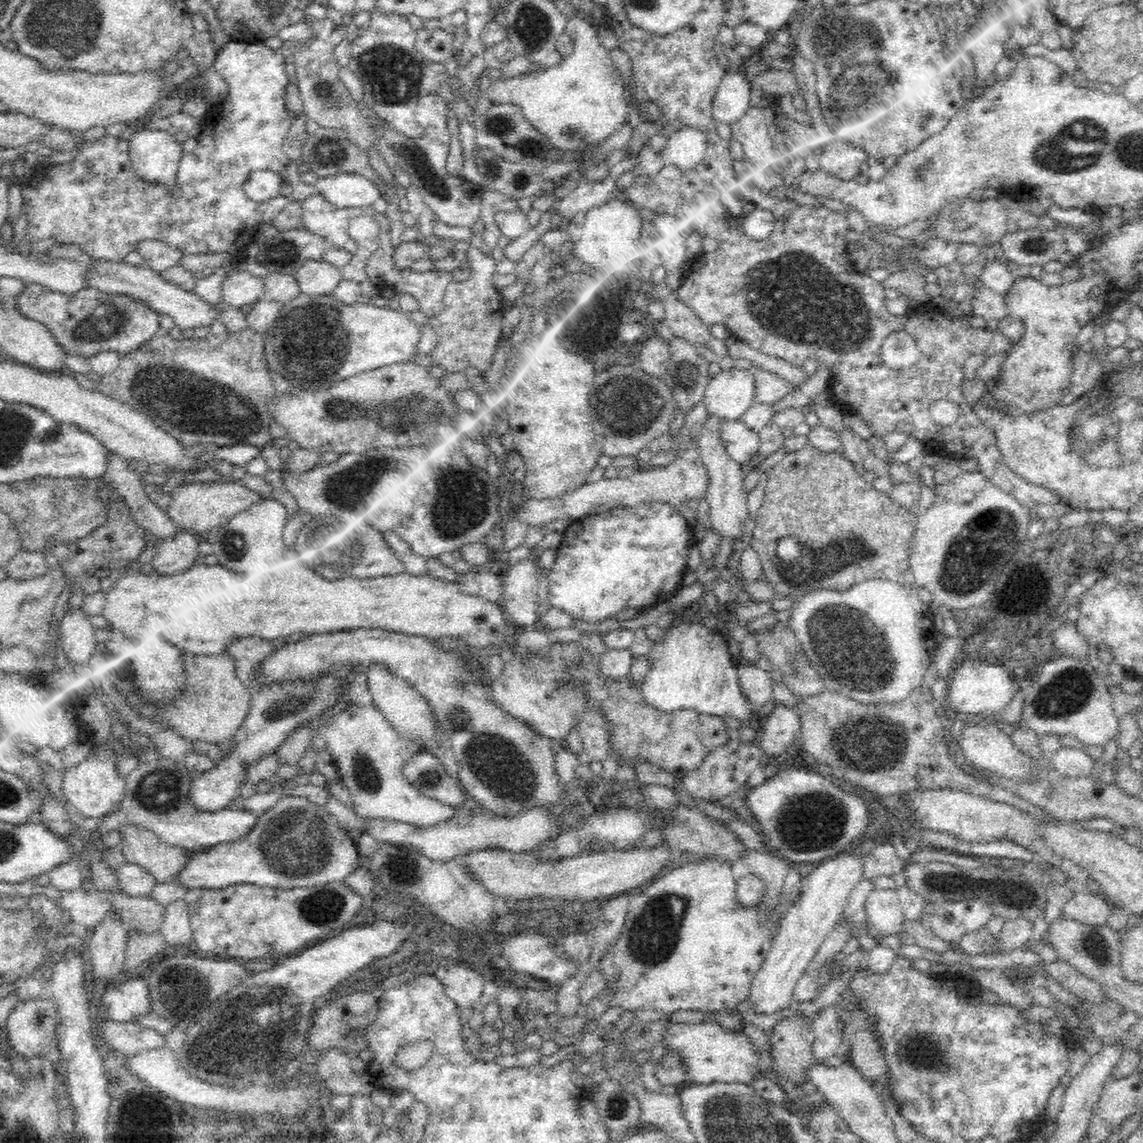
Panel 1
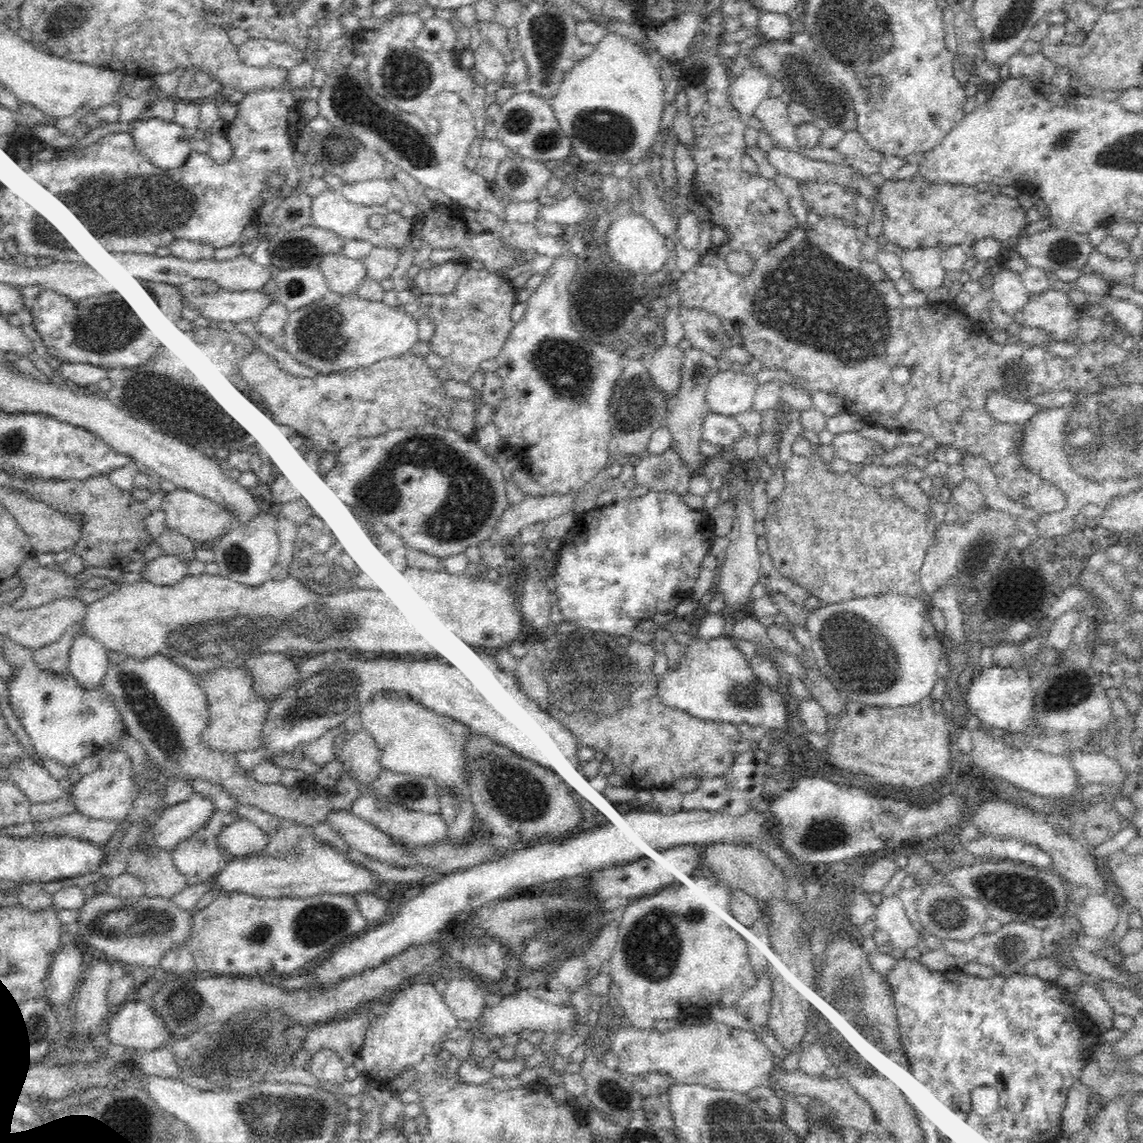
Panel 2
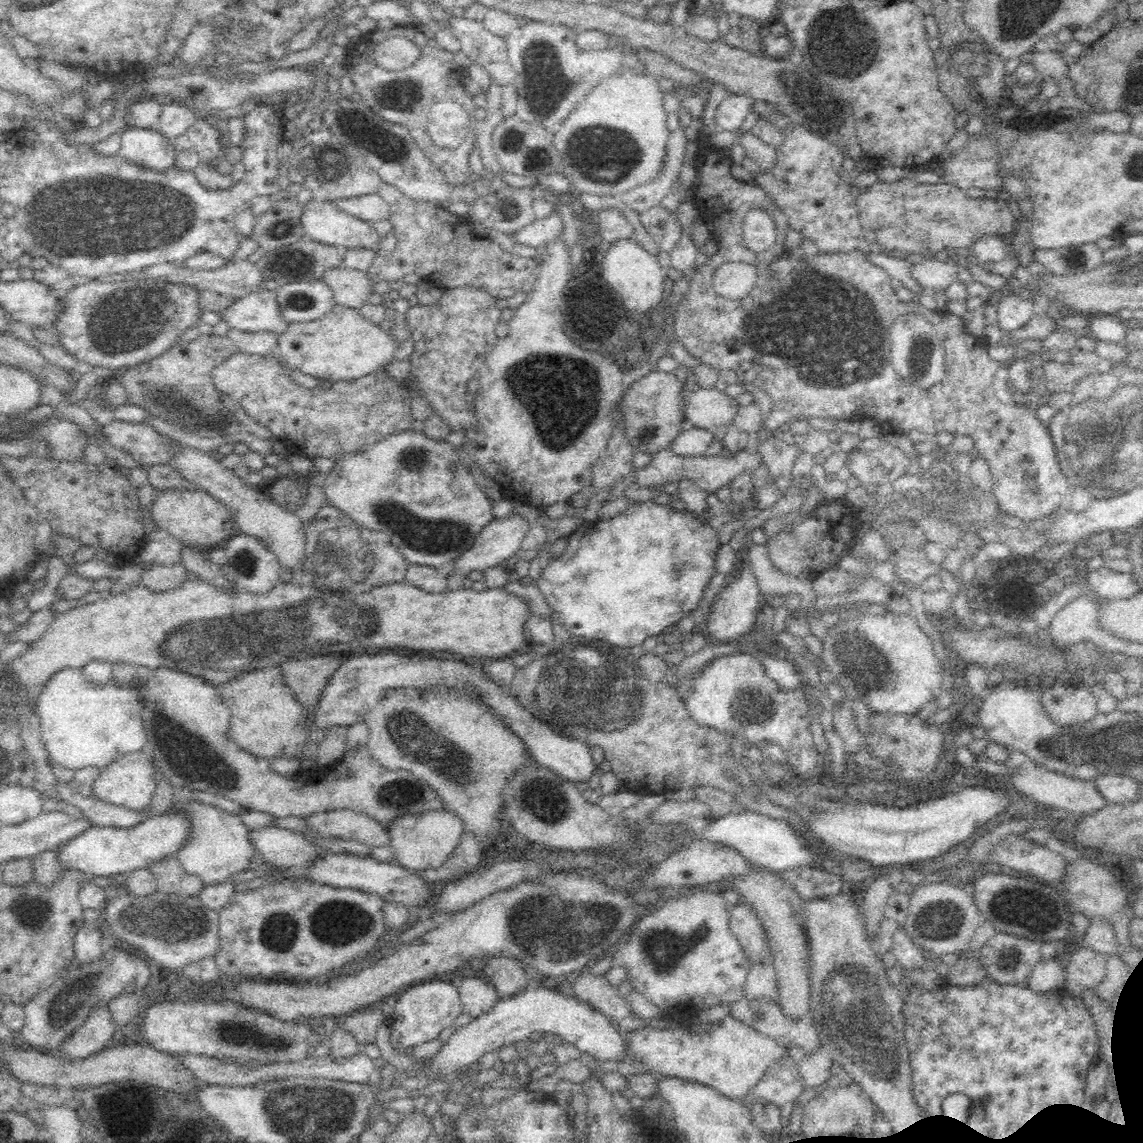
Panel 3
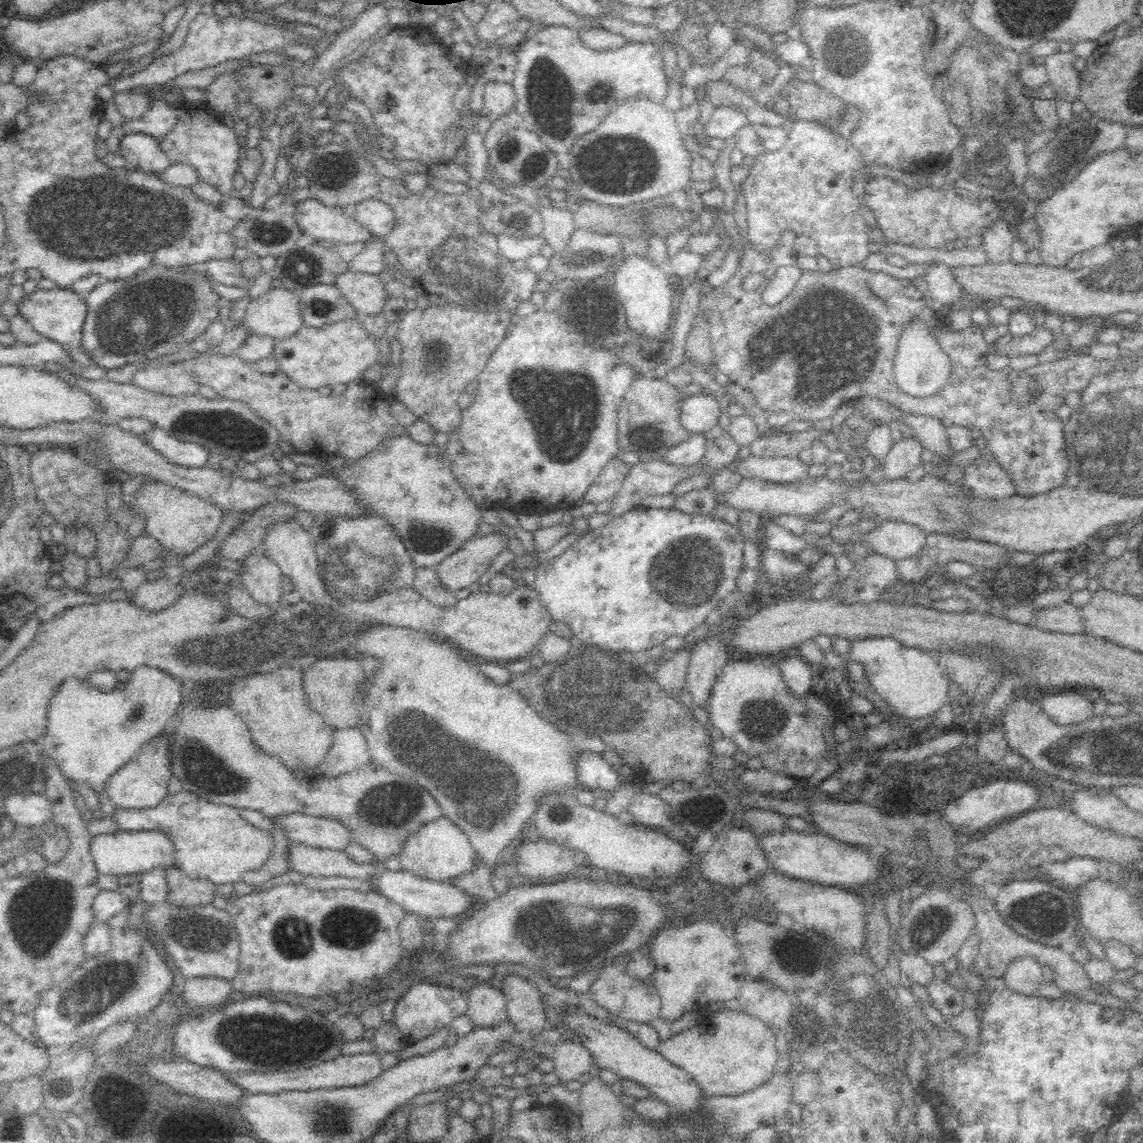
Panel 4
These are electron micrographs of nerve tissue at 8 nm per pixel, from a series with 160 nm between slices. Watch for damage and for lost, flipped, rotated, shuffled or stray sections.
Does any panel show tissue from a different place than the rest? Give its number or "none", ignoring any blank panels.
none

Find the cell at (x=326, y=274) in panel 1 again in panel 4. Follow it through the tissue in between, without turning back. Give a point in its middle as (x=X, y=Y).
(x=365, y=293)

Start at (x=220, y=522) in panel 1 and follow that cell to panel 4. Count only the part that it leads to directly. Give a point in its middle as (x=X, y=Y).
(x=181, y=522)

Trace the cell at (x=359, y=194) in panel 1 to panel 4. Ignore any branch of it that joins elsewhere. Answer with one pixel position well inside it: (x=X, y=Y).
(x=373, y=214)

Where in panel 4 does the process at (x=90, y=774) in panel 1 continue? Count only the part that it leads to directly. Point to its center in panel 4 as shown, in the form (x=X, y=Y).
(x=142, y=784)

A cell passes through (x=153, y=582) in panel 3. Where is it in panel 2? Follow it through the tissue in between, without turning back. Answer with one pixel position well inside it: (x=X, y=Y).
(x=168, y=570)

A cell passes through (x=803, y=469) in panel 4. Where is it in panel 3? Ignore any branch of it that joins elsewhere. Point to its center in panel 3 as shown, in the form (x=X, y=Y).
(x=711, y=473)

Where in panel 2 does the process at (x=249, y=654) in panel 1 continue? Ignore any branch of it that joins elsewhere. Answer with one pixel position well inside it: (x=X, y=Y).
(x=271, y=672)

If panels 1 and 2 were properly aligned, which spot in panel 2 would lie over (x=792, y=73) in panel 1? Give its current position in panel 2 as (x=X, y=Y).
(x=807, y=59)

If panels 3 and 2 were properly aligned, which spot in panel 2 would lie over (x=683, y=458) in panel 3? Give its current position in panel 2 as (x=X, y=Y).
(x=694, y=448)

